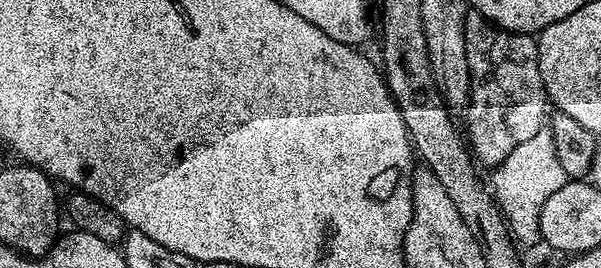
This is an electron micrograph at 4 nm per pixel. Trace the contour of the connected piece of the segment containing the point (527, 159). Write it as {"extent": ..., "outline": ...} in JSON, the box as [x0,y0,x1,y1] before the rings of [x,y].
{"extent":[490,127,566,246],"outline":[[[546,127],[540,129],[538,135],[533,135],[515,151],[510,151],[510,155],[506,155],[506,159],[502,159],[502,163],[495,166],[491,173],[490,192],[513,238],[521,246],[539,242],[542,207],[566,180],[562,166],[558,164],[558,154],[554,152],[554,137],[550,131]]]}

